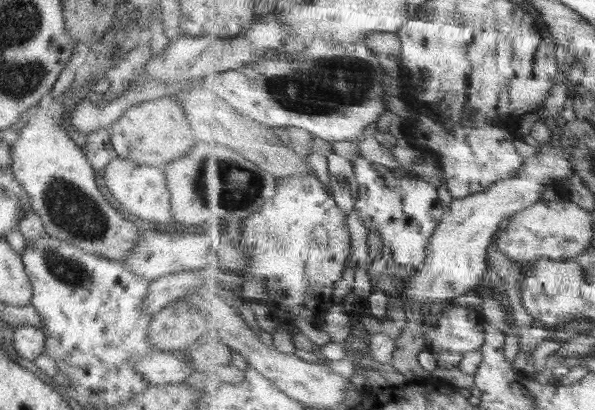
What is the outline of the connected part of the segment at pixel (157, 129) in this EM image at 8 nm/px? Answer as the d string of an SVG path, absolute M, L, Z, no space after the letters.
M174 94L142 101L127 108L117 121L110 123L108 129L110 142L117 156L138 164L164 166L166 162L188 153L194 144L193 130L190 130L182 105Z

